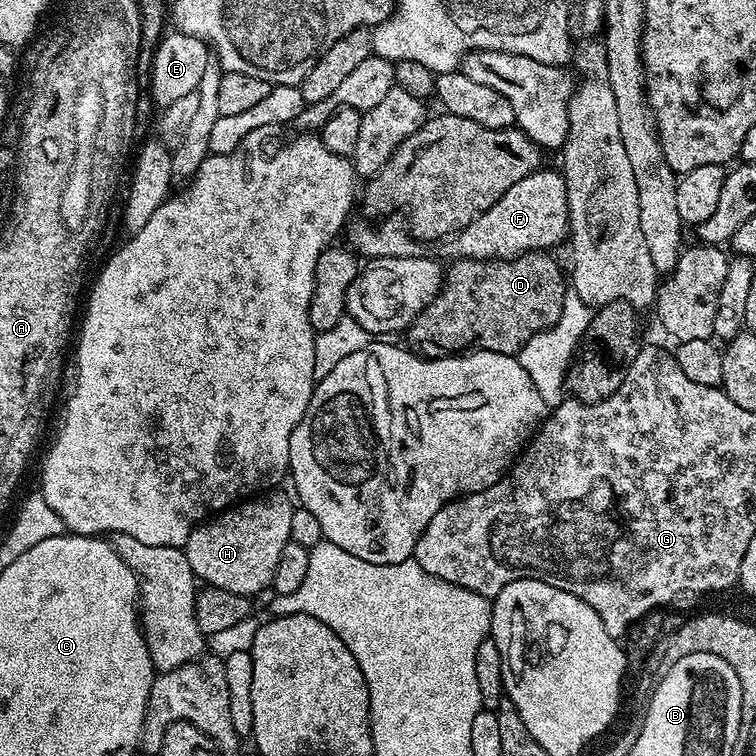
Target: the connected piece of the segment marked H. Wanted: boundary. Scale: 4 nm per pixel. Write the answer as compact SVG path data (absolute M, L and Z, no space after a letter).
M269 490L245 498L197 524L183 546L197 581L249 598L271 585L274 570L278 570L282 546L290 540L290 518L294 507L293 497L280 491Z

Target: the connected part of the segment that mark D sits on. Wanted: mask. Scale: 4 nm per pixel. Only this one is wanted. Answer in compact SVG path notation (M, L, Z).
M547 251L524 252L513 260L466 260L456 258L447 265L439 294L414 318L406 330L411 351L425 358L443 358L469 350L516 356L534 334L552 328L562 314L566 295L566 272Z

